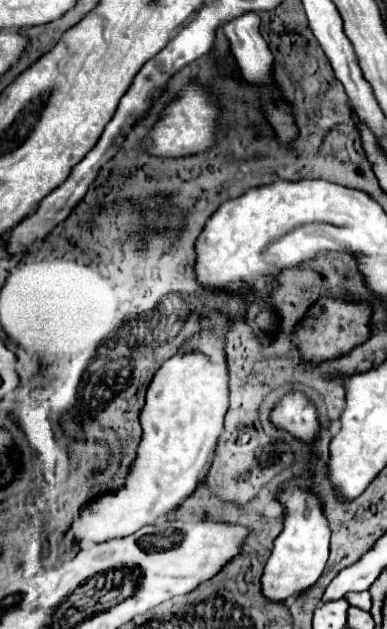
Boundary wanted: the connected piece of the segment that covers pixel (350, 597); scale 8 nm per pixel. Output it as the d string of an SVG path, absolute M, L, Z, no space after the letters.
M349 592L345 598L347 598L347 602L351 606L357 606L361 610L369 610L371 608L371 596L369 596L369 592Z

